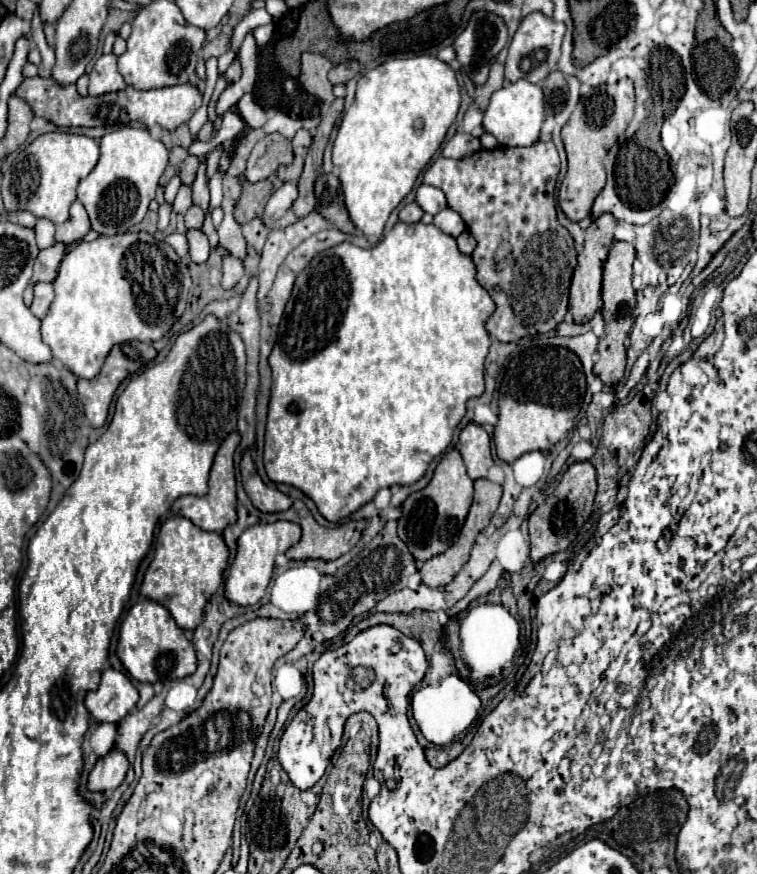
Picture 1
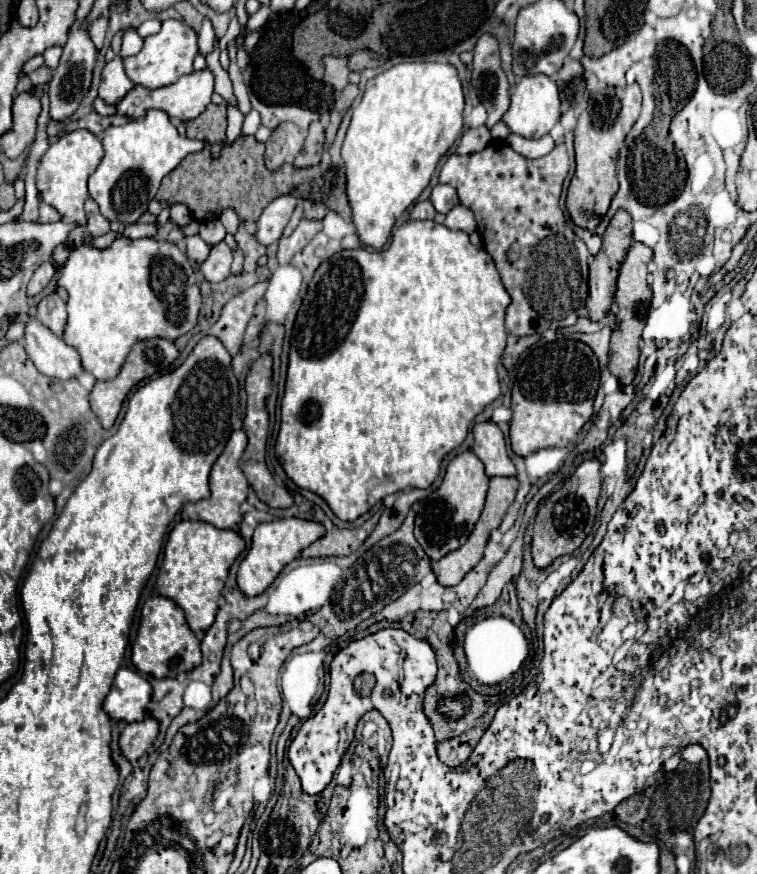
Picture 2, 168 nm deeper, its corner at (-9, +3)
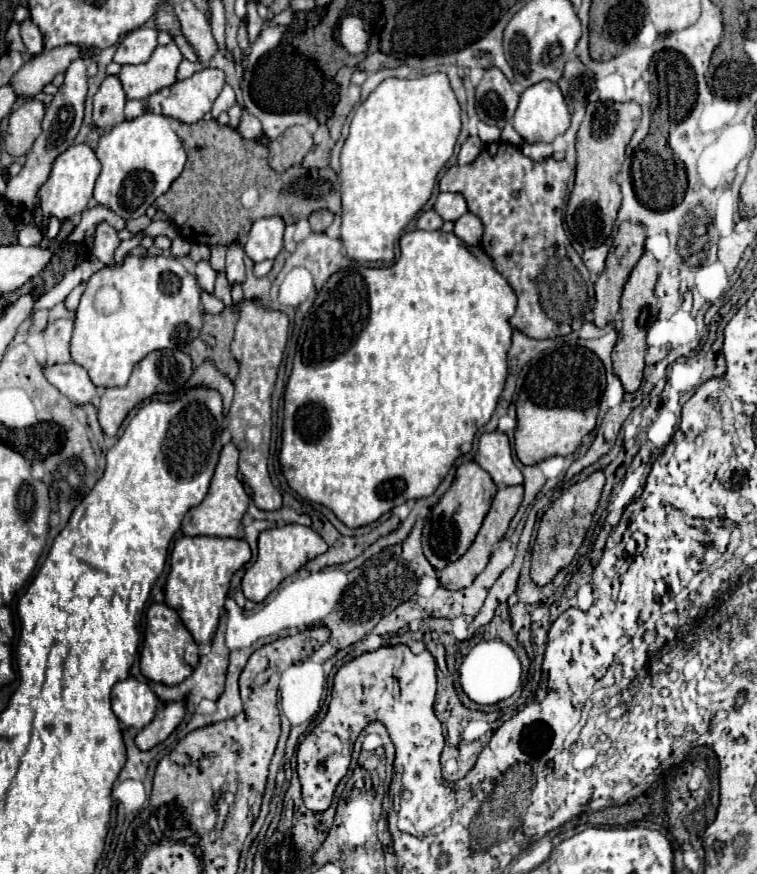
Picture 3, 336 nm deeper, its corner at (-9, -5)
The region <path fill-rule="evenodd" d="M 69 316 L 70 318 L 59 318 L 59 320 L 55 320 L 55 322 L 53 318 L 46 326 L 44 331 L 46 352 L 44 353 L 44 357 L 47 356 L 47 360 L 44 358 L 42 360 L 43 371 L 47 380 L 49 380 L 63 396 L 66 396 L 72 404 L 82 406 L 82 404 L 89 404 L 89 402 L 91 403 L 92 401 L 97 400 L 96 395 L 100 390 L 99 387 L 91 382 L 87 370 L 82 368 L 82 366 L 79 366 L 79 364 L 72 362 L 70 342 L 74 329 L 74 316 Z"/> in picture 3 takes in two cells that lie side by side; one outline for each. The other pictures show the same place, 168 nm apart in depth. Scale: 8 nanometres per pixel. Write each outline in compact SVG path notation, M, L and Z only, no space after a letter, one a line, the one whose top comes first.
M69 315L70 318L54 318L50 320L44 331L44 343L46 352L43 358L43 365L49 366L54 364L66 364L72 362L70 353L70 342L72 339L72 332L74 329L74 316Z
M75 362L66 364L43 365L43 371L47 380L63 396L66 396L72 404L82 406L97 400L99 387L95 386L89 378L89 374L85 368L79 366Z

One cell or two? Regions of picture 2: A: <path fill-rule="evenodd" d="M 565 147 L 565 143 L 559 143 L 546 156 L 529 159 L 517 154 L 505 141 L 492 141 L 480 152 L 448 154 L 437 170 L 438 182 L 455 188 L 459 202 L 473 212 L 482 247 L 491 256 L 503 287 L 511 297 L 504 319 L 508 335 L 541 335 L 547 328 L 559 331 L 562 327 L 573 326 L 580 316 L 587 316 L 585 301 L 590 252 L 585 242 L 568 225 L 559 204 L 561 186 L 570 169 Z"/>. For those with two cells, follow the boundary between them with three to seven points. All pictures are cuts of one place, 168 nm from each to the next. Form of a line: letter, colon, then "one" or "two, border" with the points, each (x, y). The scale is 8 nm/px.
A: one

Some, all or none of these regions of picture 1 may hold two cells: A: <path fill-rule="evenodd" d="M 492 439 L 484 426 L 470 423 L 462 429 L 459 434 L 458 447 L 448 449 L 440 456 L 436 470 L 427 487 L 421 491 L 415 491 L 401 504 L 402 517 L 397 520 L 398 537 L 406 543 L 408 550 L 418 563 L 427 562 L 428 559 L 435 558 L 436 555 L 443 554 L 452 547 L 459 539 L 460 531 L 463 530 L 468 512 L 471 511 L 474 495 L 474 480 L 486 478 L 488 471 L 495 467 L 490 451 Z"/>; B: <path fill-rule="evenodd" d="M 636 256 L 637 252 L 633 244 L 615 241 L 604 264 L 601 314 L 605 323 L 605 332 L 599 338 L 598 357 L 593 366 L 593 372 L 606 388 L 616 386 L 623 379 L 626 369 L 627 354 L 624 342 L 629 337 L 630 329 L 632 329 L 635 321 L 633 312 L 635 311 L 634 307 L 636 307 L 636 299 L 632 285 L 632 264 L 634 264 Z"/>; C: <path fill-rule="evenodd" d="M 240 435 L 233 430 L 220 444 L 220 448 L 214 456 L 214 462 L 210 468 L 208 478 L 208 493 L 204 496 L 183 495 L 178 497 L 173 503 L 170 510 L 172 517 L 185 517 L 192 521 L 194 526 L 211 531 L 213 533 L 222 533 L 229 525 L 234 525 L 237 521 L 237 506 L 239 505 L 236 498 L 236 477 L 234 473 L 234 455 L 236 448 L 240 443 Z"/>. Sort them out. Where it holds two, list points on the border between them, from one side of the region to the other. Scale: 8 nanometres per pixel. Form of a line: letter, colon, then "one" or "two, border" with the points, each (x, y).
A: two, border (458, 447), (457, 449), (465, 464), (466, 472), (473, 480)
B: one
C: one

